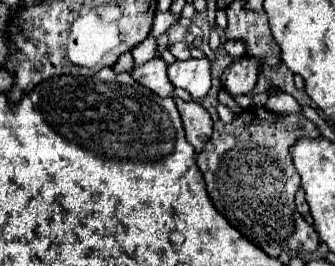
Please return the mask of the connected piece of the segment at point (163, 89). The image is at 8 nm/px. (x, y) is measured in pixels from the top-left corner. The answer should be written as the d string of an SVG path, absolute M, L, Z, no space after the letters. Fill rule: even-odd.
M153 58L153 60L149 60L147 64L135 68L133 78L135 78L139 84L147 86L149 90L153 90L153 92L155 92L157 96L161 96L161 98L173 96L175 86L173 86L173 82L171 82L169 76L167 76L167 64L163 62L163 58Z

